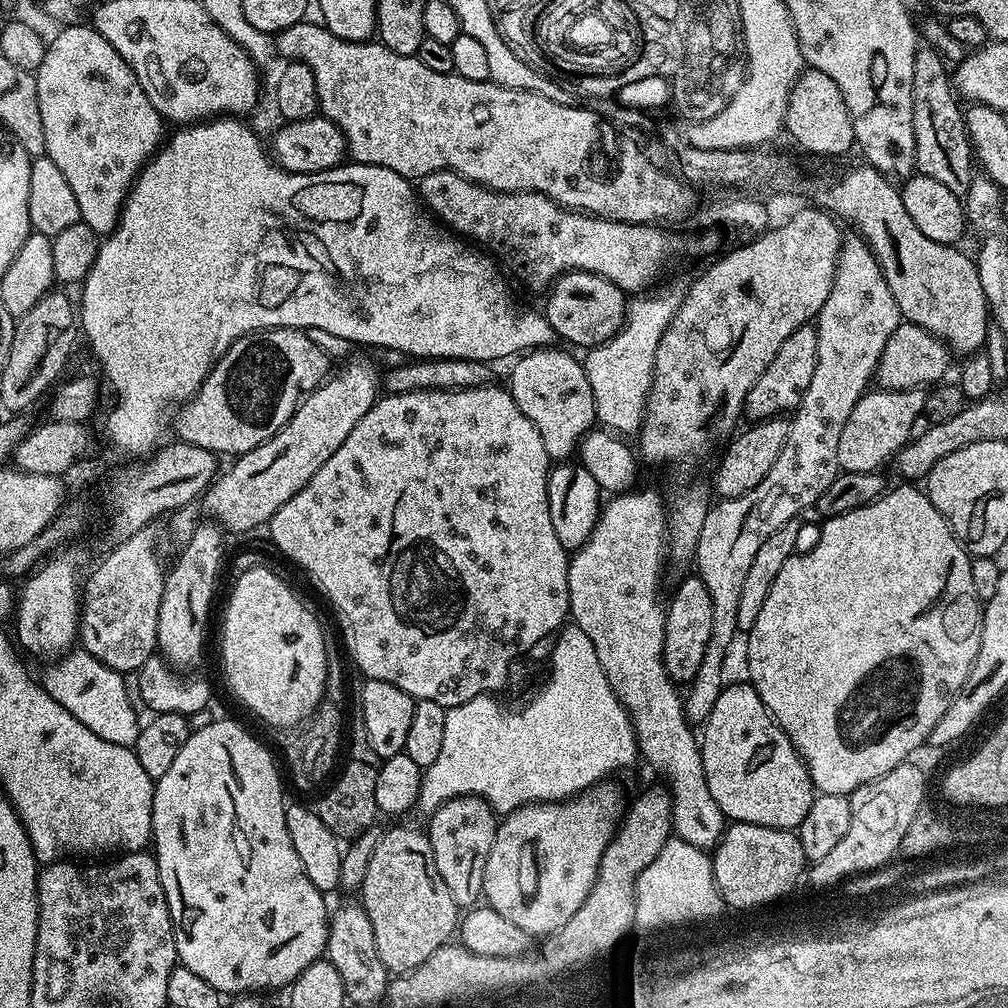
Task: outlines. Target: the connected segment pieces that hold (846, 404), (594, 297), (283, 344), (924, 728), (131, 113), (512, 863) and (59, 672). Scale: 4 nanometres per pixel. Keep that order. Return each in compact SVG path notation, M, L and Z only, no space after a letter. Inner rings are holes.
M845 235L840 241L840 253L836 259L830 294L826 294L826 302L814 321L818 334L818 366L814 366L814 378L810 378L806 394L800 397L800 404L794 409L786 442L774 461L774 466L770 466L770 474L766 474L766 478L762 478L762 482L758 482L754 490L738 498L717 499L708 509L706 522L702 522L702 534L698 534L694 572L700 577L706 590L710 590L710 606L714 606L714 618L710 622L710 642L706 642L706 654L702 654L702 666L698 666L698 674L687 685L682 696L684 714L696 726L703 725L708 719L710 710L714 710L714 702L718 702L718 694L726 687L724 659L732 648L732 639L738 636L738 601L742 594L742 581L750 571L750 565L754 563L754 554L758 554L762 542L766 542L766 538L770 538L774 530L797 519L801 515L799 512L811 509L816 500L822 498L822 490L826 490L826 486L830 486L830 482L834 482L834 478L840 475L838 438L842 438L842 426L846 426L850 410L854 410L857 402L869 391L876 375L878 358L882 356L890 334L894 334L896 327L902 323L898 302L894 302L890 286L886 286L886 278L872 249L859 235L851 235Z
M565 272L556 279L547 296L548 305L543 305L542 311L550 326L561 341L569 340L581 350L595 348L614 338L628 317L629 297L614 282L593 272Z
M266 328L238 338L220 356L220 361L208 372L202 386L175 413L174 432L185 444L202 446L217 454L225 452L235 458L254 450L266 442L287 422L307 393L320 387L330 375L330 357L321 348L310 342L307 331L298 328Z
M904 486L885 491L873 504L850 510L846 514L827 517L820 528L820 537L809 552L794 554L778 570L766 602L762 602L762 611L758 622L746 633L748 640L748 676L758 698L766 706L776 725L790 738L804 765L808 767L808 776L812 787L820 794L838 794L848 796L858 786L894 770L894 766L905 763L908 757L925 747L930 730L934 730L938 718L946 714L950 702L966 682L974 666L974 658L982 642L982 622L984 613L982 602L974 594L974 581L970 579L972 560L952 533L952 528L944 520L944 515L929 502L927 495L916 486Z
M84 22L61 27L59 31L61 32L53 40L47 41L42 62L34 70L38 86L38 110L42 110L42 130L46 130L46 154L58 165L58 170L62 170L62 174L66 174L66 182L70 182L70 190L74 190L74 198L78 198L78 210L82 223L90 226L90 230L94 230L97 234L107 234L114 231L120 220L120 211L124 208L124 199L132 189L133 180L161 147L166 136L166 131L164 132L166 124L158 114L158 110L154 110L154 106L150 106L148 92L142 90L134 70L130 70L130 66L126 66L122 54L118 54L118 50L114 50L114 46L110 46L110 42L106 42L106 38L102 38L102 34L98 34L95 28Z
M601 782L563 802L523 804L496 825L494 846L486 858L484 895L487 907L522 926L529 937L543 938L567 920L594 886L606 846L615 836L626 808L616 782Z
M79 646L63 653L44 672L42 687L61 704L86 730L94 730L98 738L115 744L135 745L142 727L141 721L136 721L136 708L130 684L125 673L106 666L106 662L98 662L94 654Z

